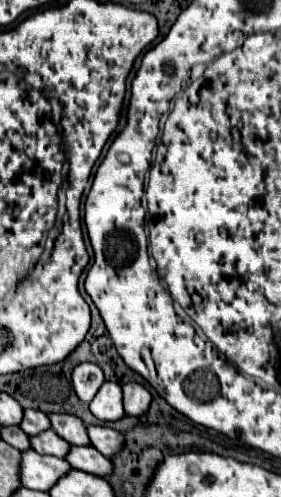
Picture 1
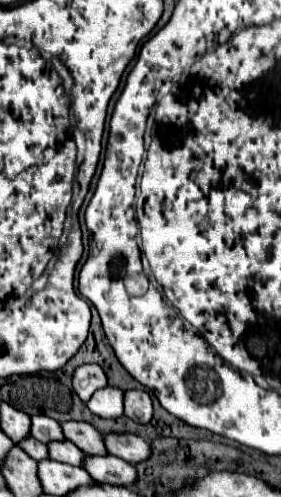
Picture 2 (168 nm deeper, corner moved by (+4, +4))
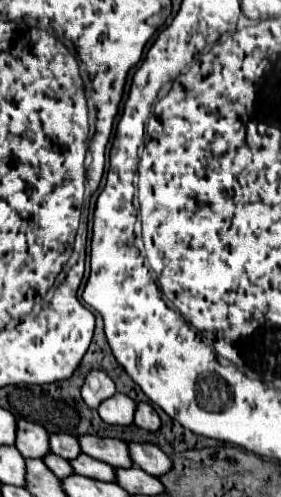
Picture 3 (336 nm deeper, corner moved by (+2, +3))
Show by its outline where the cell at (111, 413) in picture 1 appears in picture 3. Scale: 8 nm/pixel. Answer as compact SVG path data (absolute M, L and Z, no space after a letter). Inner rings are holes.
M115 394L113 398L105 400L101 406L99 406L99 416L103 422L107 424L121 424L121 426L129 426L133 424L133 416L135 416L135 408L137 408L137 402L131 400L129 396L125 394Z

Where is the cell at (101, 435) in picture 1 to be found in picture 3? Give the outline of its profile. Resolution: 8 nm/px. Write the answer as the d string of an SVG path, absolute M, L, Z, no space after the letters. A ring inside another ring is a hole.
M129 444L129 452L135 466L139 466L141 470L155 478L163 476L173 466L171 458L155 444Z

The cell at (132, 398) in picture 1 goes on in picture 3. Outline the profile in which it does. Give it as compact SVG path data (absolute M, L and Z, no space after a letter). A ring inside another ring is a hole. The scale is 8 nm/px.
M141 402L137 406L137 412L135 412L135 424L143 430L149 430L149 432L157 432L161 428L161 418L157 416L157 412L153 410L151 404L145 404Z

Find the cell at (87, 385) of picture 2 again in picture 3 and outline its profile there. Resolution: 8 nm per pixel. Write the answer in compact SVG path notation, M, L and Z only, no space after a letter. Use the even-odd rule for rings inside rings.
M93 370L87 374L85 384L81 388L81 396L89 408L97 408L103 400L111 398L113 394L115 394L115 384L105 372Z

